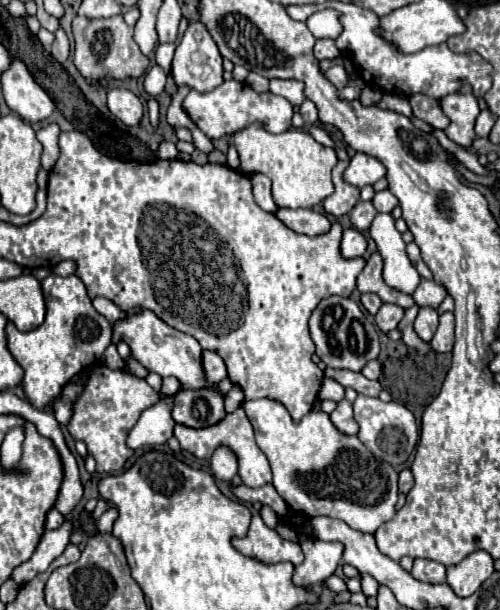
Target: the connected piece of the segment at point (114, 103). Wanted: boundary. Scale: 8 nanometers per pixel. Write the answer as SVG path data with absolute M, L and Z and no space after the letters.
M112 86L108 90L108 108L128 126L138 126L142 118L142 102L124 86Z

